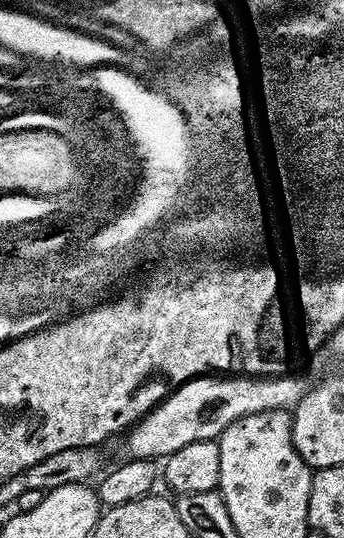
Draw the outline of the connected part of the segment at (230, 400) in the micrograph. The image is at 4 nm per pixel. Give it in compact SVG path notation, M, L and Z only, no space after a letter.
M205 374L195 380L185 380L183 384L173 387L155 408L128 428L127 455L133 460L156 462L182 450L182 446L190 446L190 442L216 440L243 416L274 409L295 409L312 389L311 383L308 384L306 379L296 375L250 377L236 374L231 378L221 378L216 374Z

